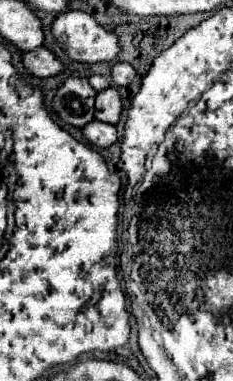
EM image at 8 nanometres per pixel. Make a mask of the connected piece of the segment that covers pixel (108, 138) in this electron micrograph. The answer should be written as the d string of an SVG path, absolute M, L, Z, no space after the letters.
M93 120L89 126L81 128L81 132L83 132L83 136L85 136L91 144L95 144L95 146L99 146L99 148L107 148L107 146L111 146L111 144L117 140L117 130L115 130L115 126L105 124L105 122L99 122L99 120Z

